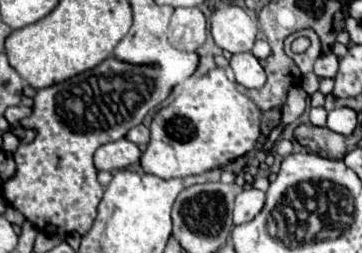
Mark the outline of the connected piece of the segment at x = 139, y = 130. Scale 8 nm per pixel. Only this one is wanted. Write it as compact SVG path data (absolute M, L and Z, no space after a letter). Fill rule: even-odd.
M137 125L137 127L133 127L127 133L127 139L133 141L133 143L137 143L137 145L147 145L149 139L151 139L151 133L149 133L149 129L145 125Z

